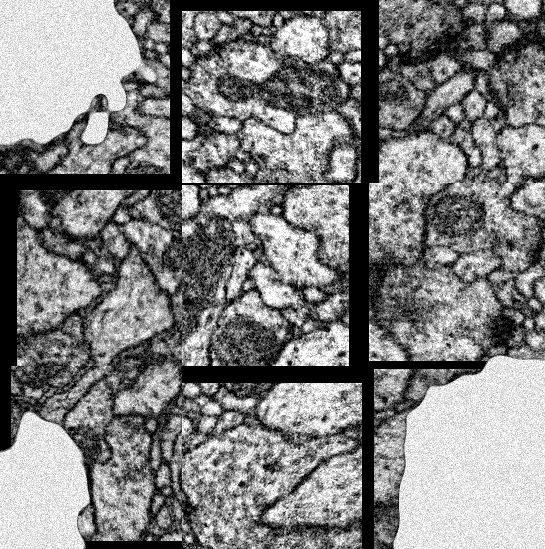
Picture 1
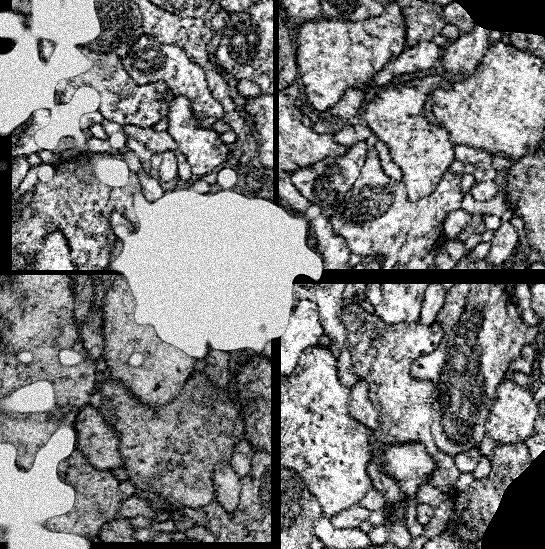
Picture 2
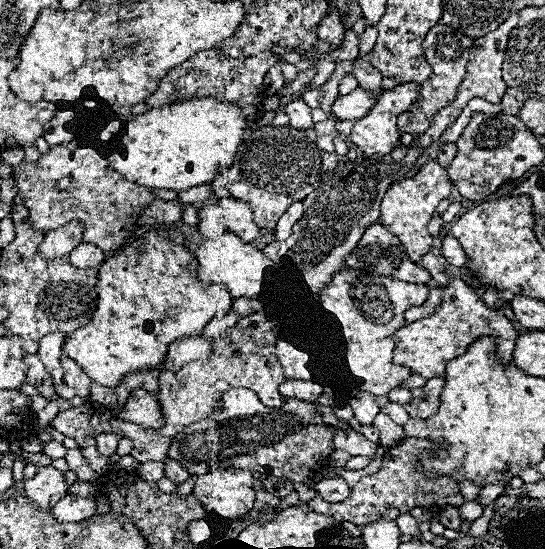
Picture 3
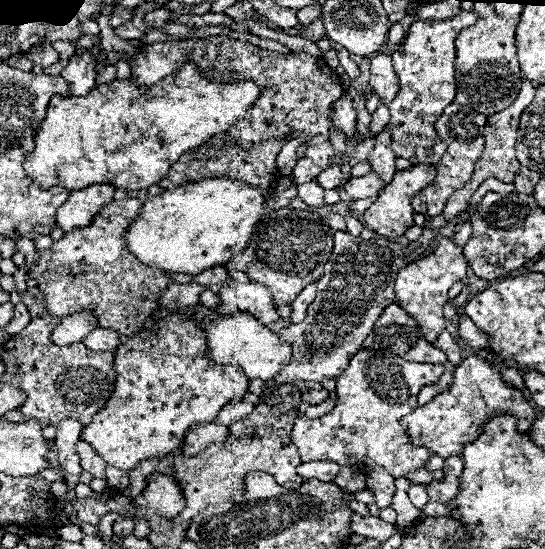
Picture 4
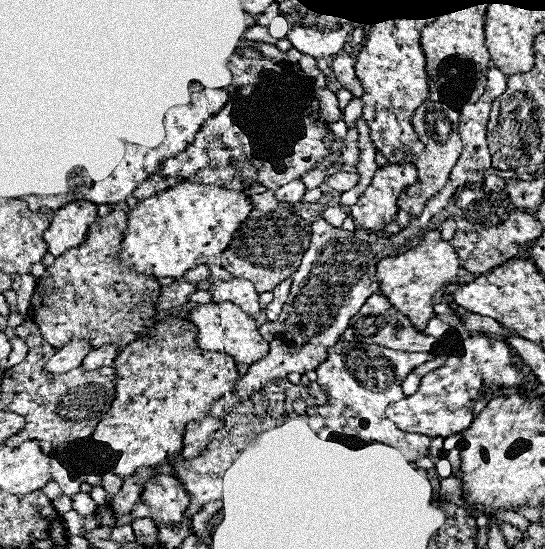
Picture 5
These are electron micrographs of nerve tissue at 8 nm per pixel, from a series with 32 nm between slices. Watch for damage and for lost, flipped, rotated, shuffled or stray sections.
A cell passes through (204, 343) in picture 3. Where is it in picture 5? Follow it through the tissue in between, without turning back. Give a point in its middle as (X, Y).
(198, 432)

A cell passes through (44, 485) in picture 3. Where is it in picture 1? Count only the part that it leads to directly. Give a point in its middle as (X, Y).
(524, 3)

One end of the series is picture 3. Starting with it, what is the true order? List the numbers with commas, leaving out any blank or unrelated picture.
3, 4, 2, 5, 1

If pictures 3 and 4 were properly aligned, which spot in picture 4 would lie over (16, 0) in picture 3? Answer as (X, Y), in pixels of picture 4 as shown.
(28, 84)

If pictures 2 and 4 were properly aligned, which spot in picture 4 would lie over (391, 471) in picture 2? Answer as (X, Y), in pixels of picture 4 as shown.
(150, 485)

